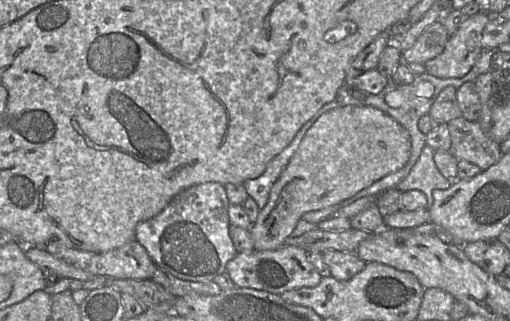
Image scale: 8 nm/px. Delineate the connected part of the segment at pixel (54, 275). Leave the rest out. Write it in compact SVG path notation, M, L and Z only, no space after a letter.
M25 246L25 254L29 260L41 269L47 286L54 284L61 278L86 281L93 277L93 274L56 258L46 251L44 247Z

